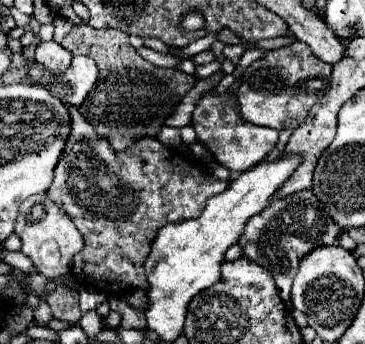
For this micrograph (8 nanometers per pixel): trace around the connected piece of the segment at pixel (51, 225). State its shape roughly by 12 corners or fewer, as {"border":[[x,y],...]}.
{"border":[[46,192],[22,202],[14,232],[48,278],[84,246]]}

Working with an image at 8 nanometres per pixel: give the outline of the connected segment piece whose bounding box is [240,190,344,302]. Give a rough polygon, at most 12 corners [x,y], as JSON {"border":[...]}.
{"border":[[312,190],[276,198],[246,224],[244,256],[288,302],[300,260],[344,230]]}

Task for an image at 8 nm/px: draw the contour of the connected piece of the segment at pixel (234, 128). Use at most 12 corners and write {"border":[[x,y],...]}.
{"border":[[202,94],[198,142],[234,172],[262,162],[276,130],[242,120],[236,94]]}

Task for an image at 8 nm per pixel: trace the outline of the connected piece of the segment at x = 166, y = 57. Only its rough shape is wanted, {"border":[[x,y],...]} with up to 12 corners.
{"border":[[144,46],[138,54],[160,68],[176,68],[181,58]]}

